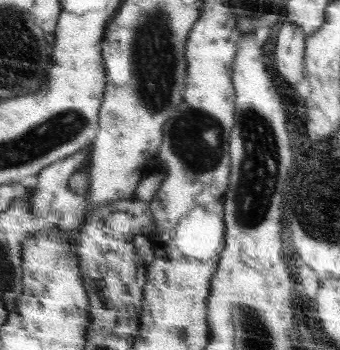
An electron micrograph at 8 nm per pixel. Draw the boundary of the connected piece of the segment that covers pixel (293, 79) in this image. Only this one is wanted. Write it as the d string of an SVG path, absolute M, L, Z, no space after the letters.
M286 18L276 41L275 58L280 75L290 85L297 87L306 76L307 40L306 31L298 23Z

